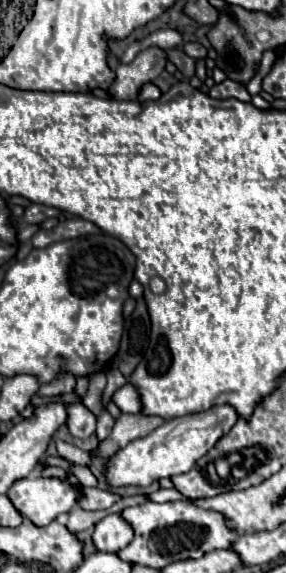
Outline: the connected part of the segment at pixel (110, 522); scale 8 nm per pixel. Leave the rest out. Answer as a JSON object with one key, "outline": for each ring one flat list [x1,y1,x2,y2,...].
{"outline":[[109,514,107,518,95,524,93,544,97,552,117,552,123,546,127,546,131,538,133,538,131,526,127,526,127,522,119,518,119,514]]}

